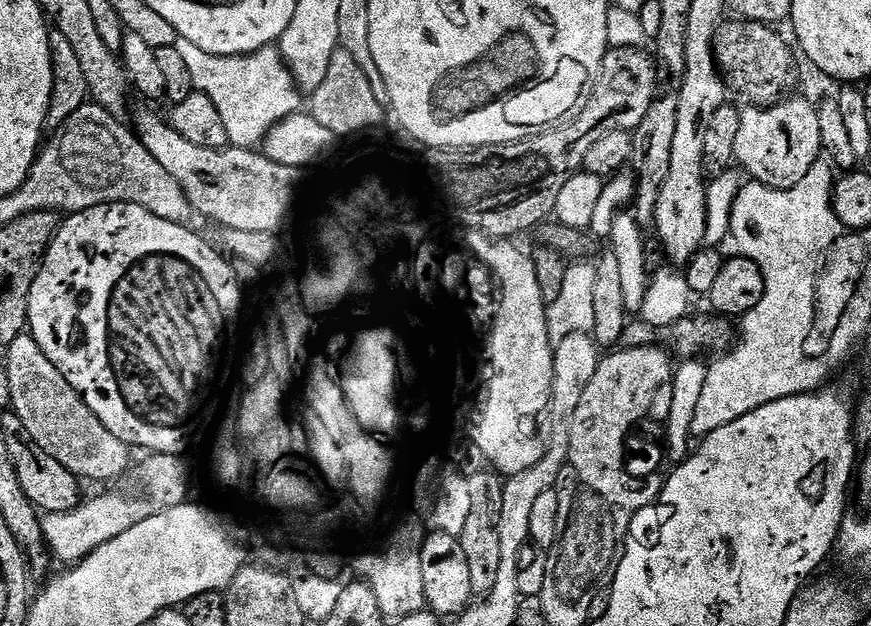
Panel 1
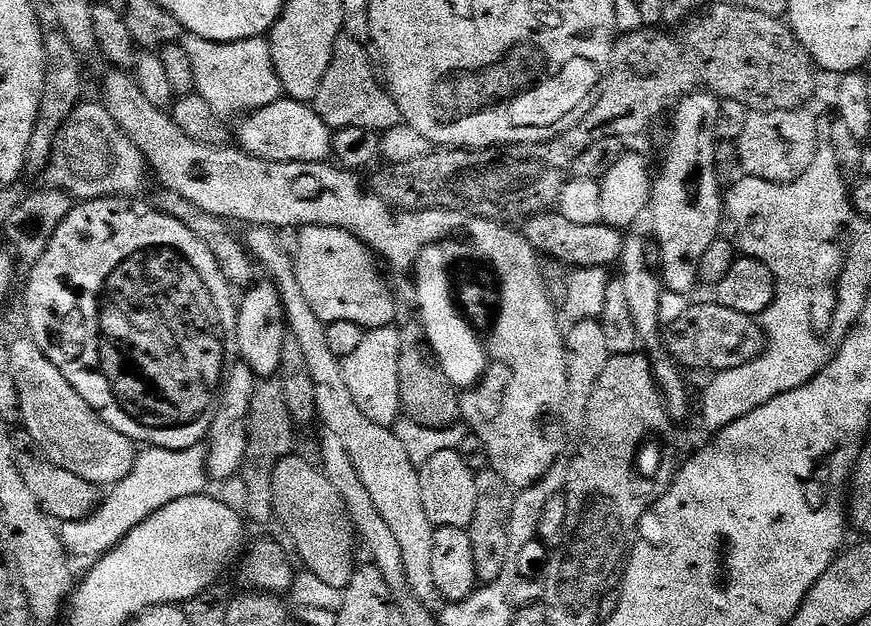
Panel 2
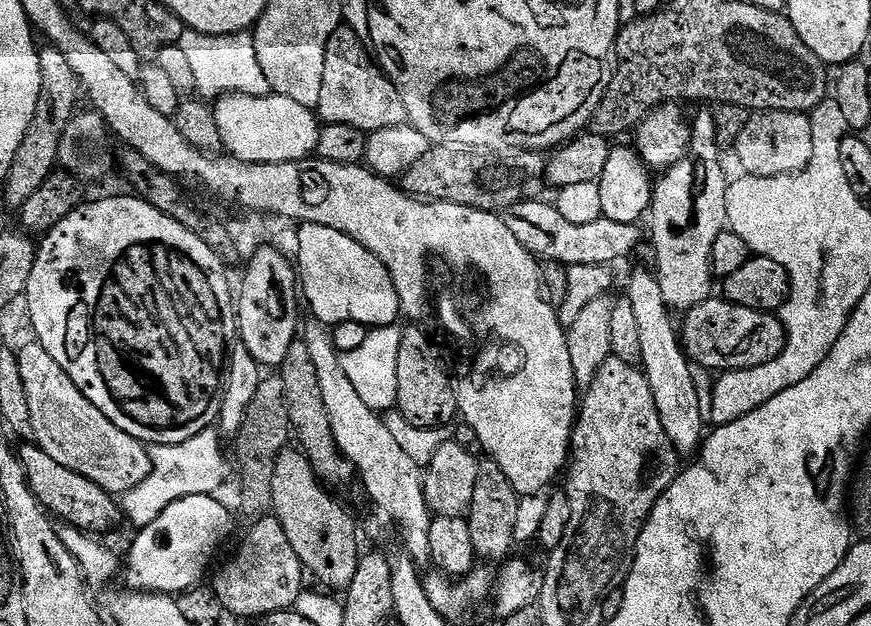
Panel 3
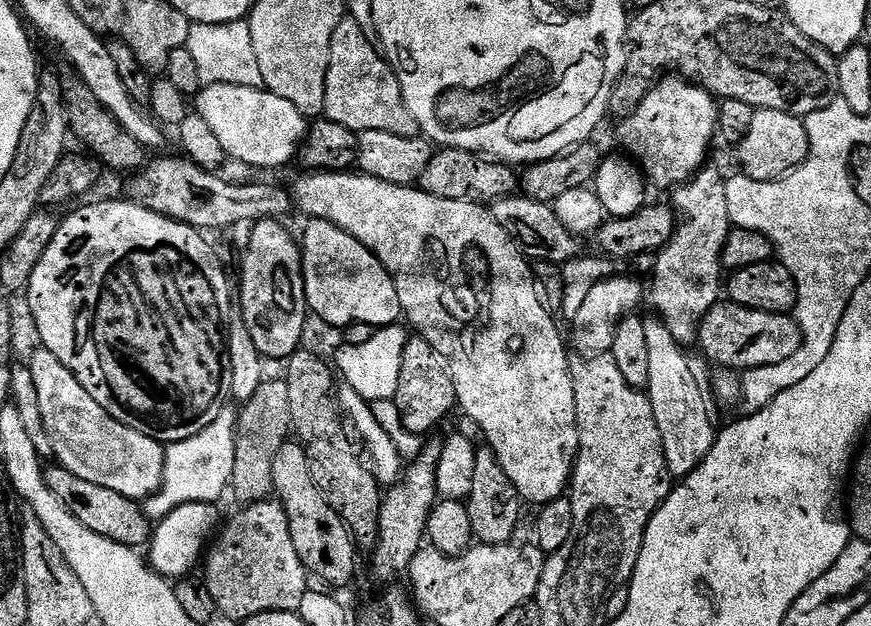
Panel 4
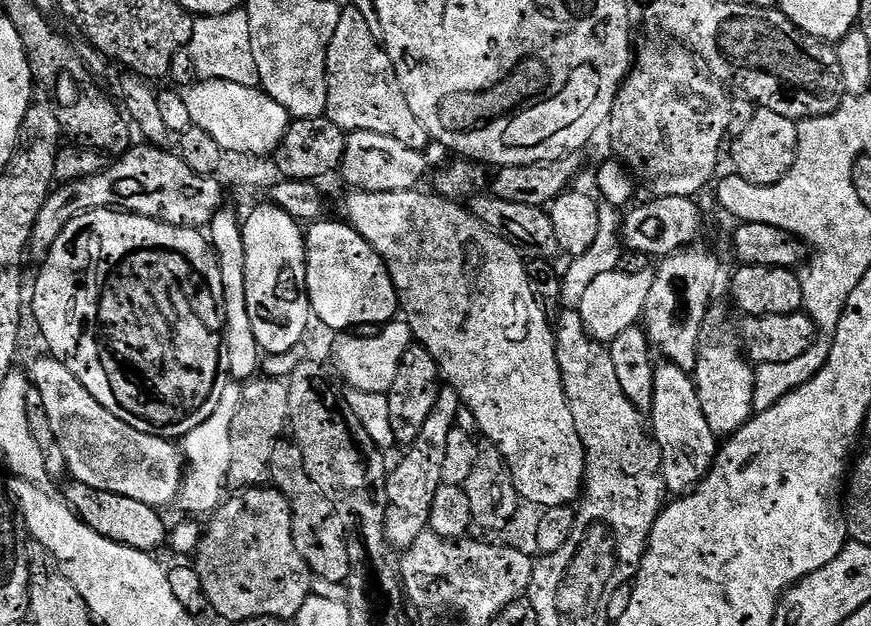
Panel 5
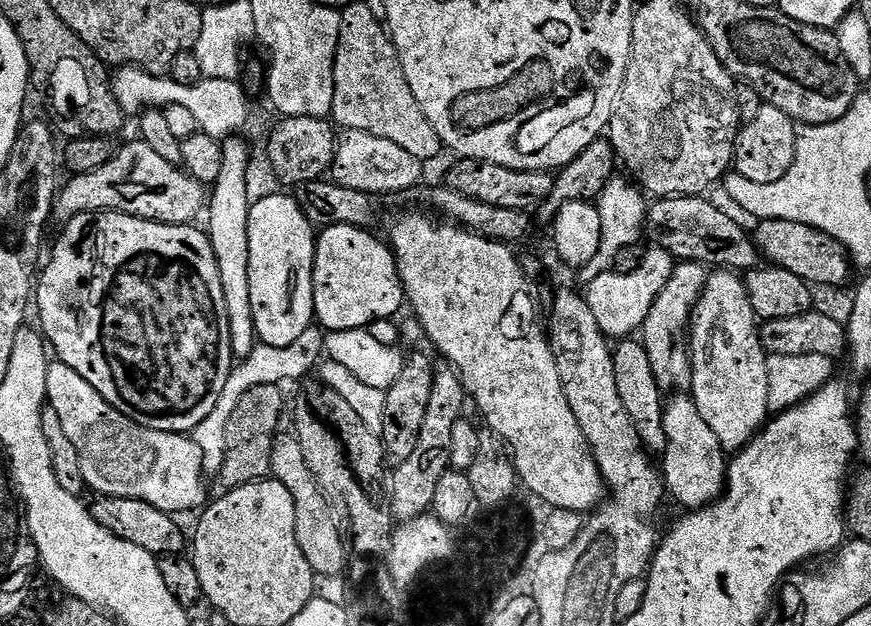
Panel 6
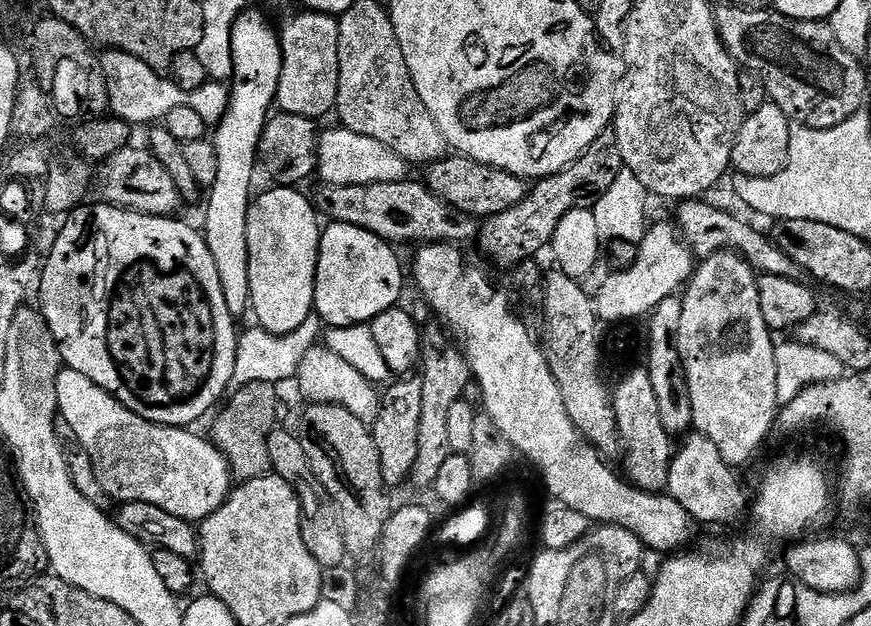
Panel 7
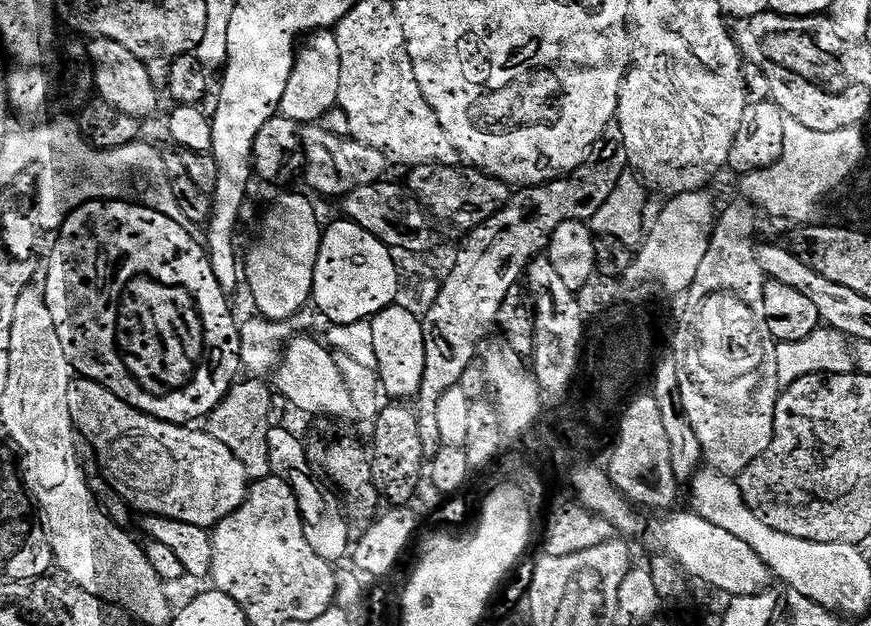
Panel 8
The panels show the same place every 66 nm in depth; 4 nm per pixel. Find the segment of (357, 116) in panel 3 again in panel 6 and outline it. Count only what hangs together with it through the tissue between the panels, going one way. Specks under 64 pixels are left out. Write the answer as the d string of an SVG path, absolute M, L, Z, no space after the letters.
M352 2L340 12L340 17L342 30L338 34L334 66L331 119L341 129L350 132L362 130L366 134L386 138L386 142L402 146L406 154L414 154L416 160L428 162L432 148L439 149L441 142L426 114L422 114L422 106L418 106L418 98L414 98L414 90L410 90L406 74L402 74L396 47L377 9L362 2Z

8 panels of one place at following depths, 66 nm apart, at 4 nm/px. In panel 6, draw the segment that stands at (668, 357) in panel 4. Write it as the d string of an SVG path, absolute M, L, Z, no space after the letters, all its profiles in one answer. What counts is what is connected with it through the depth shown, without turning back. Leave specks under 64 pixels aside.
M691 395L673 396L676 397L664 405L666 446L662 453L662 479L667 495L673 496L684 510L699 510L725 491L729 461L714 430L710 430L710 426L706 426L706 418L698 414L698 406Z

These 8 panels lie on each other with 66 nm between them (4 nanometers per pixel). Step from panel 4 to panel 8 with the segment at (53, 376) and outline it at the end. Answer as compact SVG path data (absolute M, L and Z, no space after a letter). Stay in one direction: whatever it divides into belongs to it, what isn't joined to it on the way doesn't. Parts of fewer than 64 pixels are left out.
M83 378L73 379L72 384L68 387L68 405L70 406L70 418L74 425L75 431L81 437L85 436L87 447L96 451L96 461L100 463L100 469L104 471L105 476L112 481L112 488L126 501L137 513L151 514L153 516L165 516L171 520L178 522L190 522L190 526L202 526L206 529L213 529L218 522L222 522L222 518L226 518L230 514L234 514L234 510L238 510L238 506L242 506L242 502L248 497L250 481L246 470L242 466L242 462L238 458L234 458L234 454L230 450L230 446L222 446L222 442L218 442L218 438L214 438L207 430L198 429L196 426L185 426L180 422L170 420L159 420L150 414L146 414L142 410L138 410L134 406L130 406L126 402L122 402L122 398L118 398L114 394L110 394L110 390L106 390L98 382L86 380Z

